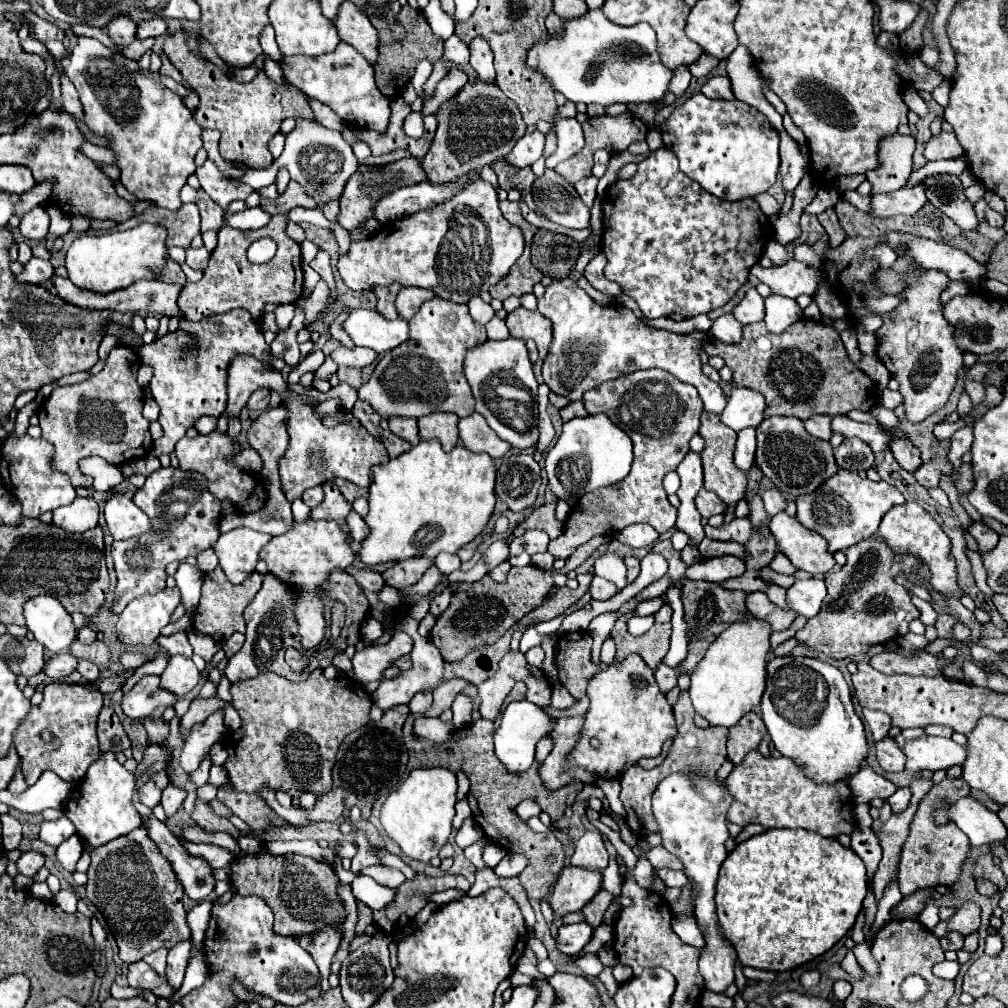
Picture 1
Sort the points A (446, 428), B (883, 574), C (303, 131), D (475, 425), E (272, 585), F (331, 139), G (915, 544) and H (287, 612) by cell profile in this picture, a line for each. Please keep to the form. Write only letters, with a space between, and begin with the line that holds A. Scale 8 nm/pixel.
A
B
C F
D
E H
G

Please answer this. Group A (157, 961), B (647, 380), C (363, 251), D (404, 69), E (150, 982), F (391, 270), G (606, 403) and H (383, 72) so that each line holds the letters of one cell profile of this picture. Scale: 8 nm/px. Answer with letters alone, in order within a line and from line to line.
A
B G
C F
D H
E

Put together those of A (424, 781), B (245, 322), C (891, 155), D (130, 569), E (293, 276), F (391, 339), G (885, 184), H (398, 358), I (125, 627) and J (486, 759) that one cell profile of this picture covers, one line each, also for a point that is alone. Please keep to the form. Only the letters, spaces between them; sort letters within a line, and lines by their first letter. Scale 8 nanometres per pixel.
A
B
C G
D
E
F
H
I
J

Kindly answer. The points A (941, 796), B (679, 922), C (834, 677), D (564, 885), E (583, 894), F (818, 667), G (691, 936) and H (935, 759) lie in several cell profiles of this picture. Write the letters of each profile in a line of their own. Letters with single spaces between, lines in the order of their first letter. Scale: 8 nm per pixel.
A
B G
C F
D E
H

